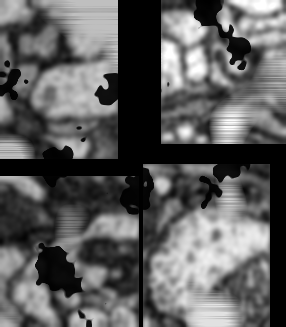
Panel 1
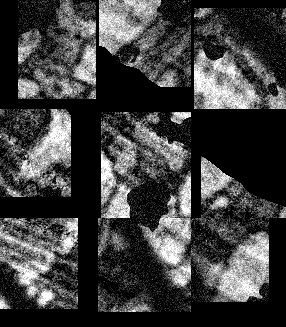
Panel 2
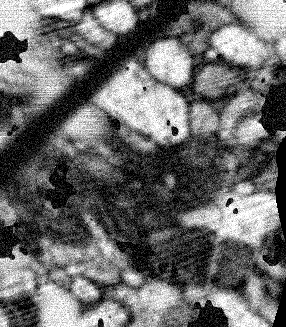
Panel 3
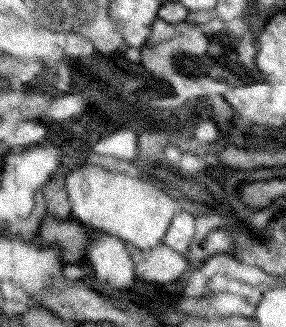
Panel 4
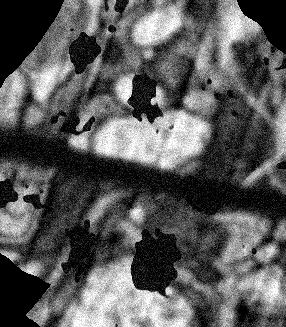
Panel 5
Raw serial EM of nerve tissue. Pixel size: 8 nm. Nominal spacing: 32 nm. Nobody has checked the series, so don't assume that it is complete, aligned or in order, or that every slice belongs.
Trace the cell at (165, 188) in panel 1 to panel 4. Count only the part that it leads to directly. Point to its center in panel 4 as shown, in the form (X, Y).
(208, 132)

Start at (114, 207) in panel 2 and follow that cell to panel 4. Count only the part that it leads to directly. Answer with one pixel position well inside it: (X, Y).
(113, 270)

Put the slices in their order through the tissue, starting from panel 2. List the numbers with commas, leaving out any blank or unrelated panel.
2, 5, 3, 1, 4

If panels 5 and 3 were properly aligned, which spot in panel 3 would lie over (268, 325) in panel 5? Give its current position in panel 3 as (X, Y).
(25, 326)

